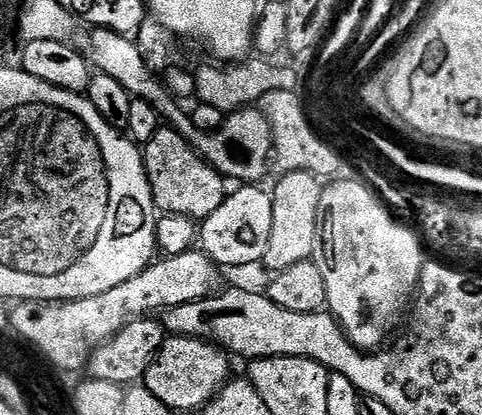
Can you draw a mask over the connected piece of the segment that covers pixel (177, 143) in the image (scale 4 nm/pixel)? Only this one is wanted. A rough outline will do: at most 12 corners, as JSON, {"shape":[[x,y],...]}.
{"shape":[[174,128],[143,145],[158,213],[203,222],[226,177]]}

